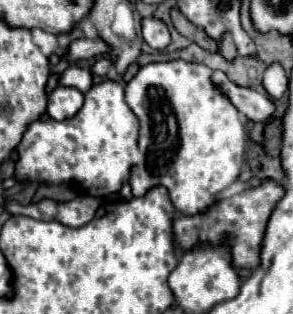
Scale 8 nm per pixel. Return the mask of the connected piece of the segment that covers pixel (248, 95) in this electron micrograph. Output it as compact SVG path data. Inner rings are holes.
M216 70L212 74L212 82L216 88L220 88L220 92L234 104L234 108L244 114L248 120L254 122L266 122L272 112L274 112L274 102L270 100L270 96L256 92L252 88L242 88L234 82L228 80L228 76L220 70Z

